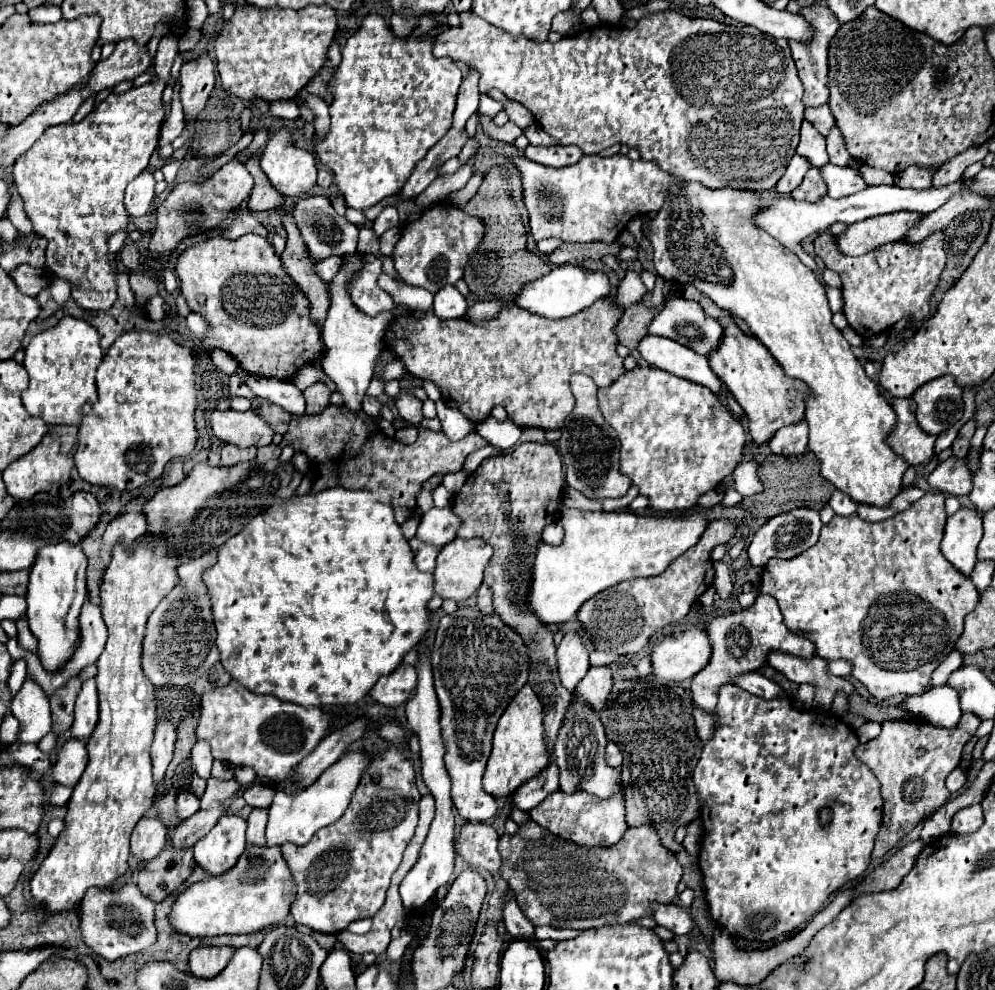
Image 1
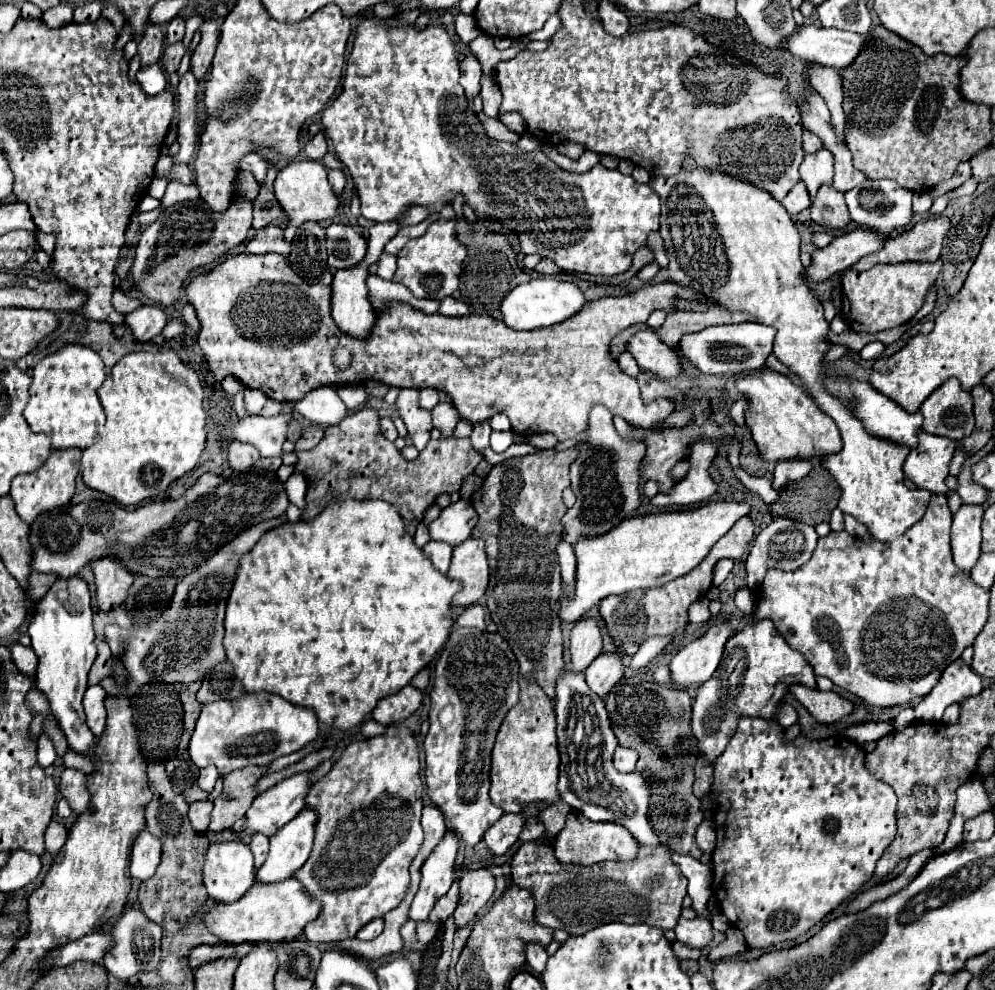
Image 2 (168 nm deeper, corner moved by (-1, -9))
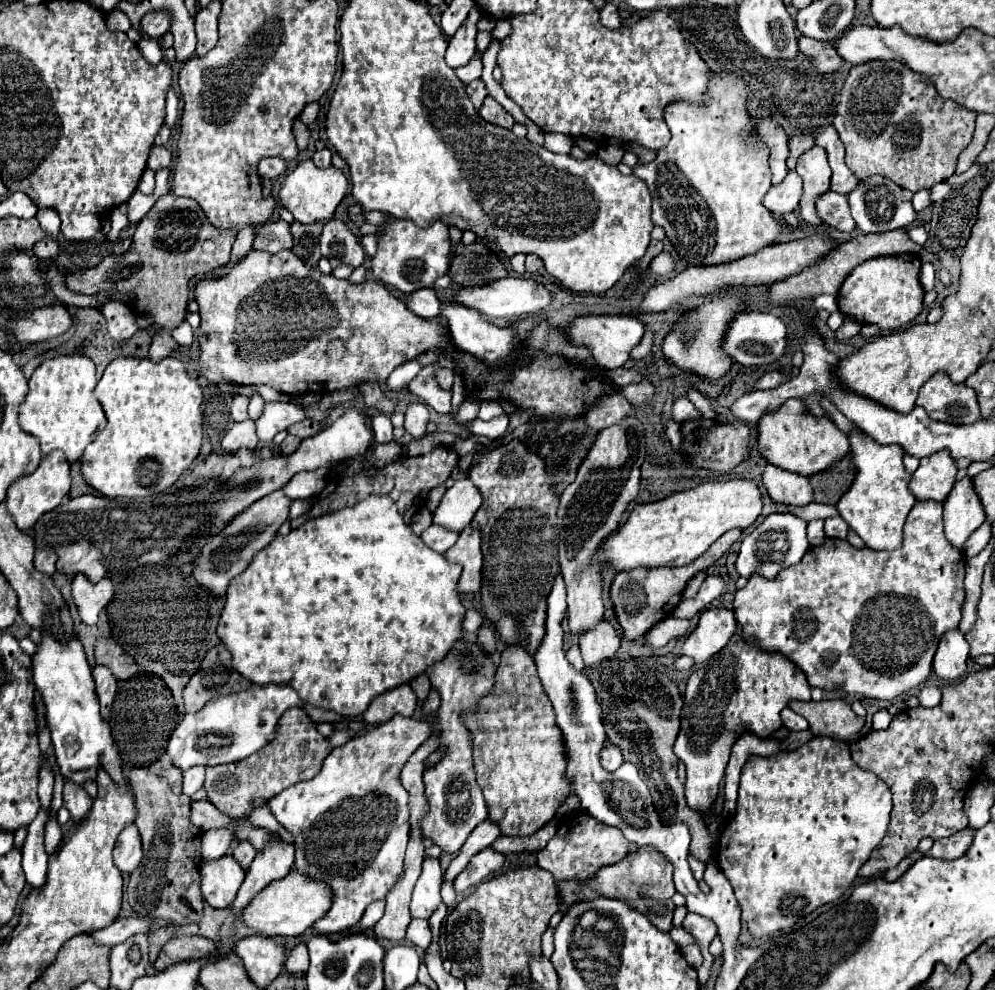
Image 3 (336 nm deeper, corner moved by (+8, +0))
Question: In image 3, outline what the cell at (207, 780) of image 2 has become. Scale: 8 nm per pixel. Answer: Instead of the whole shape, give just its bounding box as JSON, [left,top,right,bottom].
[182,765,204,795]

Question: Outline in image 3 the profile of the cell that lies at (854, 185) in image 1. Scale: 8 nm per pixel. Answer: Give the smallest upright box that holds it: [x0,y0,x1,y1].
[848,177,918,233]

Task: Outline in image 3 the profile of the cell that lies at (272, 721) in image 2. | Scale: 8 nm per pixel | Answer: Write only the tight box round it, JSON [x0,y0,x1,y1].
[166,685,300,771]

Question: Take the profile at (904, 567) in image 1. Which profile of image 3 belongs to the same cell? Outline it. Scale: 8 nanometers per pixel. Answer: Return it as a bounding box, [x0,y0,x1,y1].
[734,501,964,701]

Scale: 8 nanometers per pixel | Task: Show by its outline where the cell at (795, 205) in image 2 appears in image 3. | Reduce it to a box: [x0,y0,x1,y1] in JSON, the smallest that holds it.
[762,171,802,215]

